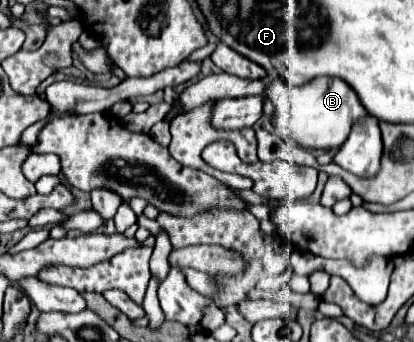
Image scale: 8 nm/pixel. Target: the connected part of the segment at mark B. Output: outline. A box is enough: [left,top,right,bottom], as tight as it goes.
[290,77,368,149]

